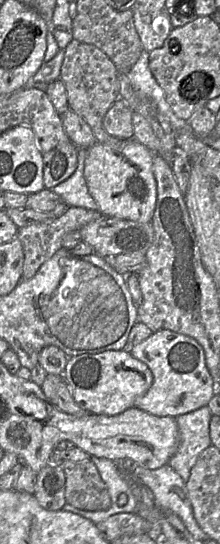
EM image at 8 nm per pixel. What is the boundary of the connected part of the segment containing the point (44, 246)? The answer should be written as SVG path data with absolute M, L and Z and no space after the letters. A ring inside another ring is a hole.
M68 207L60 217L19 229L17 238L24 253L22 279L32 278L41 265L62 248L66 234L79 231L100 217L106 216L99 211Z

